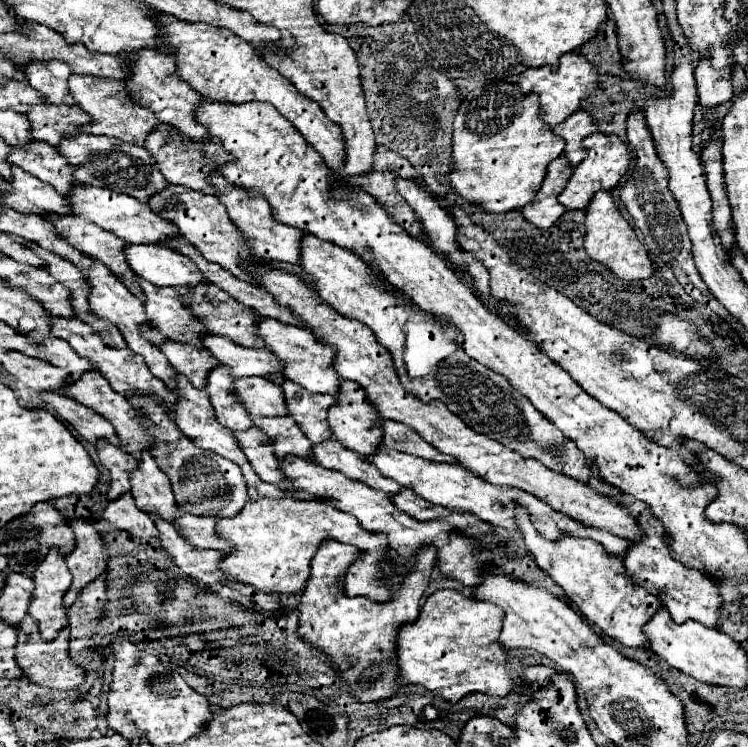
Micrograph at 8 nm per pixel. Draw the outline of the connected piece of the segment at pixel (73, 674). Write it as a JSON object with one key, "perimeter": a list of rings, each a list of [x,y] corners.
{"perimeter":[[[63,629],[53,641],[39,641],[19,645],[17,663],[25,677],[41,687],[51,689],[75,689],[79,687],[87,671],[77,667],[69,657],[69,631]]]}

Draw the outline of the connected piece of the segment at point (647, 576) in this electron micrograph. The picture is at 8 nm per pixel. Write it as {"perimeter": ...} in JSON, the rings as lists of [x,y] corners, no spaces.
{"perimeter":[[[591,471],[591,481],[587,485],[593,489],[601,489],[601,493],[605,493],[607,497],[615,497],[615,501],[621,501],[621,505],[625,505],[631,513],[637,513],[637,521],[641,521],[641,527],[645,529],[645,537],[641,537],[641,541],[637,541],[637,543],[631,543],[633,549],[629,549],[629,553],[623,559],[629,575],[635,577],[641,587],[659,593],[661,601],[669,609],[675,623],[685,623],[685,621],[693,619],[707,627],[717,629],[719,627],[719,609],[723,605],[719,589],[713,585],[713,581],[709,577],[705,577],[703,573],[697,573],[695,569],[685,569],[685,565],[681,565],[677,559],[671,557],[669,543],[665,539],[665,529],[663,529],[661,521],[657,521],[651,515],[647,505],[641,505],[639,501],[631,501],[629,497],[621,497],[619,491],[611,489],[611,485],[599,481],[595,471]]]}

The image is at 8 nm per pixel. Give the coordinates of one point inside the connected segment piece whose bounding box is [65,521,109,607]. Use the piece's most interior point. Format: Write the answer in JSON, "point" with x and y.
{"point":[90,559]}

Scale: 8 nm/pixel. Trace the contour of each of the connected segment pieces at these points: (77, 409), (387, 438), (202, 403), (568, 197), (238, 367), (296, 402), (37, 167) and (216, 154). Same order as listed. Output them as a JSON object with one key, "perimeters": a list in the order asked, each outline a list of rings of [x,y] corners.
{"perimeters":[[[[43,393],[43,399],[51,409],[55,409],[55,413],[61,415],[63,421],[67,421],[89,443],[95,445],[99,439],[105,439],[113,445],[119,445],[119,437],[113,425],[93,409],[81,405],[79,401],[71,401],[71,397],[59,393]]],[[[381,421],[381,427],[383,427],[383,443],[389,447],[389,449],[397,449],[401,453],[409,453],[409,455],[417,455],[417,457],[423,457],[423,459],[429,459],[429,461],[439,461],[439,463],[457,463],[455,457],[451,455],[445,455],[445,453],[439,453],[433,445],[429,445],[425,439],[421,439],[421,435],[403,425],[403,423],[397,423],[397,421]]],[[[177,375],[177,381],[179,381],[179,393],[177,393],[177,409],[173,409],[173,413],[169,413],[169,417],[177,423],[177,427],[201,449],[209,449],[225,459],[231,459],[233,463],[237,463],[247,479],[247,485],[249,485],[249,495],[251,499],[263,499],[263,497],[279,497],[277,495],[277,487],[275,485],[269,485],[269,483],[263,483],[257,473],[253,471],[251,463],[247,461],[245,453],[241,451],[239,447],[239,441],[235,439],[233,431],[231,429],[225,429],[221,423],[217,423],[217,417],[215,417],[215,411],[213,411],[213,405],[209,401],[209,395],[201,389],[195,389],[193,385],[189,385],[189,379],[183,377],[183,375]]],[[[593,133],[593,135],[589,135],[583,141],[583,145],[587,149],[587,157],[573,169],[573,175],[569,179],[569,185],[559,195],[561,203],[567,209],[585,209],[597,191],[609,191],[609,189],[613,189],[621,181],[621,177],[627,173],[629,163],[633,159],[631,149],[617,135]]],[[[207,333],[203,341],[213,357],[233,371],[233,377],[283,375],[283,365],[277,357],[273,357],[269,349],[245,349],[229,341],[227,337],[219,337],[213,333]]],[[[289,379],[283,383],[283,391],[289,405],[289,415],[301,425],[301,429],[305,429],[309,441],[313,441],[313,445],[327,441],[331,437],[331,429],[327,425],[327,411],[337,403],[335,397],[309,393],[307,389],[301,389],[301,385]]],[[[43,141],[29,145],[29,149],[13,149],[9,163],[53,185],[61,195],[69,195],[73,185],[77,185],[77,179],[73,177],[73,165],[69,165],[69,161],[65,161],[55,147]]],[[[161,123],[145,141],[145,149],[149,149],[157,161],[157,167],[165,175],[165,179],[173,185],[183,185],[201,193],[215,195],[215,187],[209,181],[209,175],[215,173],[221,165],[233,161],[233,155],[229,155],[221,143],[193,143],[193,141],[183,141],[171,125]]]]}

